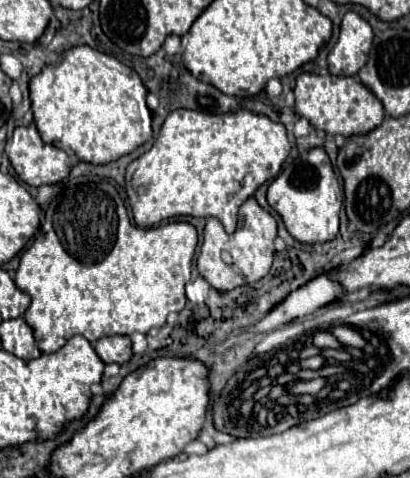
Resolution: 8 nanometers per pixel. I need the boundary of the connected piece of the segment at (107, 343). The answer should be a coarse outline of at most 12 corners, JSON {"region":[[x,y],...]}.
{"region":[[104,336],[94,350],[106,364],[132,358],[128,336]]}

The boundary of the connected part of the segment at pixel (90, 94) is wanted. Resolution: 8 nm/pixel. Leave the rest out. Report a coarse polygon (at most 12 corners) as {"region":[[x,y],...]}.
{"region":[[74,46],[30,80],[52,146],[106,164],[152,139],[140,76]]}

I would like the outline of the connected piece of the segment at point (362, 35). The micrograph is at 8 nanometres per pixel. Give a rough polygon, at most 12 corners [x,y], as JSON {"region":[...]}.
{"region":[[346,12],[328,54],[338,76],[356,76],[372,48],[372,26]]}

